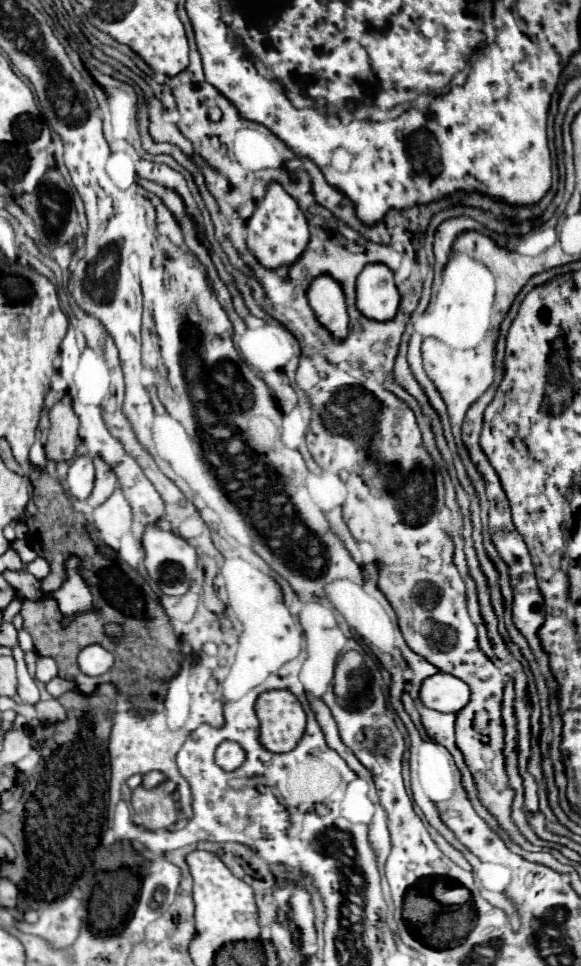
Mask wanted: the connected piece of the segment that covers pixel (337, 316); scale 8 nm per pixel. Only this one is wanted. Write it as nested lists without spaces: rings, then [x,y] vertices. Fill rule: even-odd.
[[[317,276],[307,290],[307,300],[317,316],[317,320],[339,340],[349,332],[349,314],[345,306],[345,294],[341,284],[329,276]]]

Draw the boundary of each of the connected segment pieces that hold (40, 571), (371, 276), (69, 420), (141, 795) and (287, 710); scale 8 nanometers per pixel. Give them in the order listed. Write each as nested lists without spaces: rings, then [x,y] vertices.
[[[37,558],[37,560],[33,560],[31,564],[27,564],[25,566],[27,568],[27,572],[31,572],[35,578],[45,578],[47,576],[47,572],[49,572],[49,564],[47,564],[47,560],[45,558]]]
[[[367,264],[357,278],[357,308],[363,316],[385,322],[399,308],[399,292],[393,270],[385,264]]]
[[[65,398],[59,400],[51,410],[49,410],[49,438],[45,444],[47,458],[55,462],[71,460],[75,456],[75,448],[79,442],[79,418],[73,410],[73,404]]]
[[[163,784],[151,790],[143,786],[135,788],[131,804],[135,808],[135,822],[147,830],[161,830],[161,824],[169,828],[179,820],[177,800],[163,790]]]
[[[267,690],[255,700],[259,718],[259,744],[269,752],[289,752],[305,732],[307,714],[289,690]]]

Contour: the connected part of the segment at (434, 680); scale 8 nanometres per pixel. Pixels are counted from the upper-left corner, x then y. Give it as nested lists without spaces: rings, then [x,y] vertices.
[[[445,672],[427,678],[421,686],[421,700],[437,712],[459,712],[469,704],[469,686]]]

